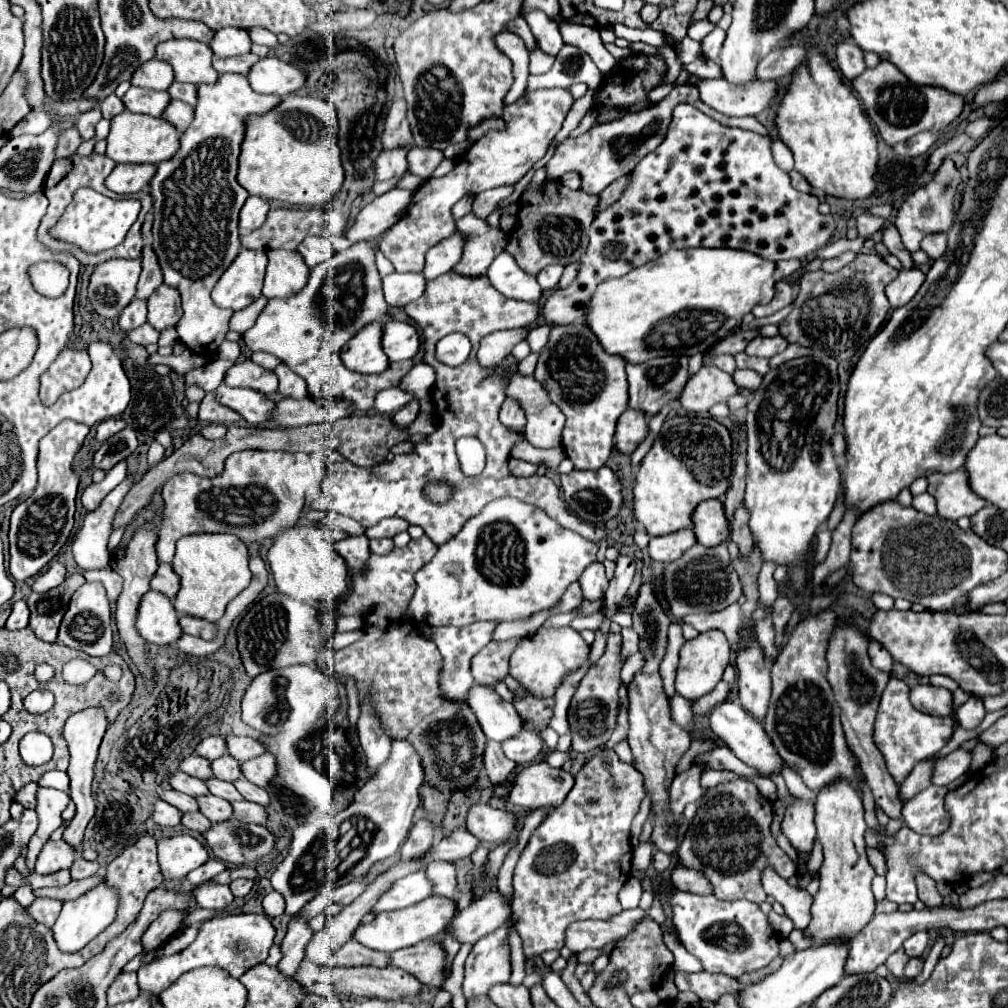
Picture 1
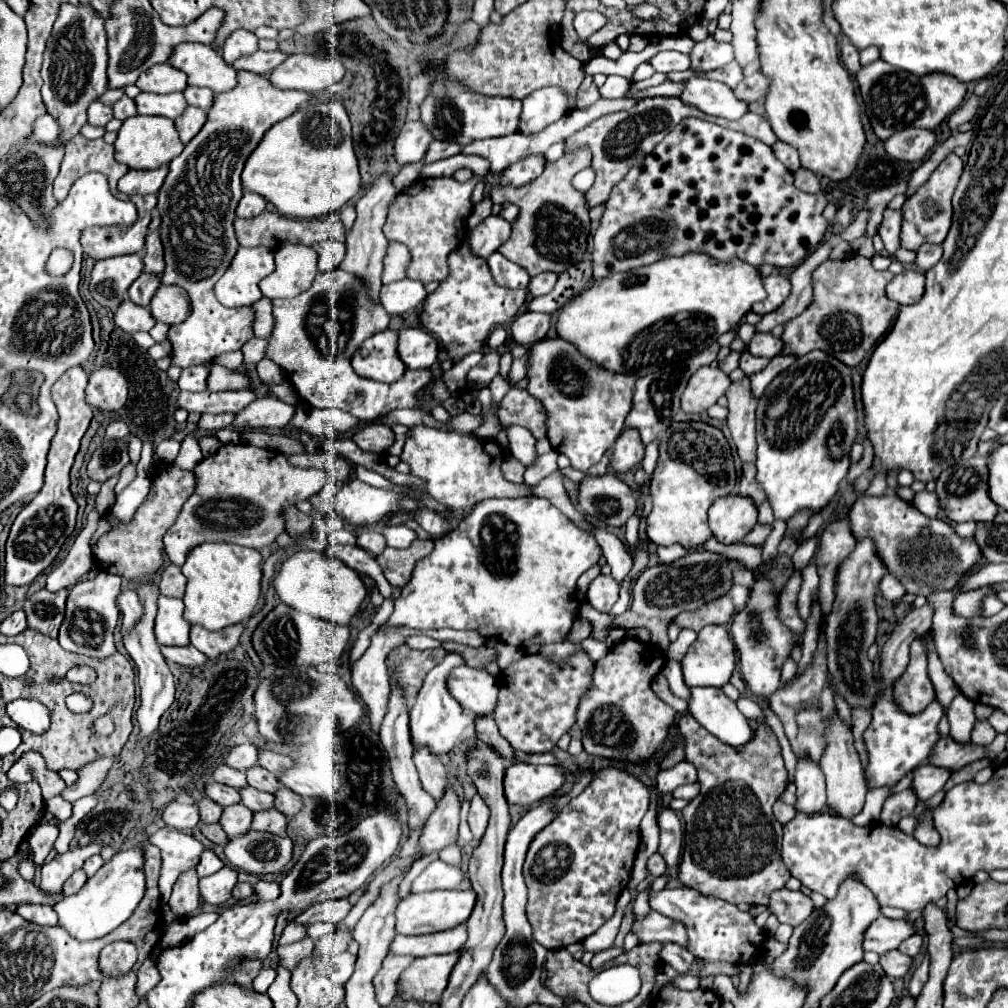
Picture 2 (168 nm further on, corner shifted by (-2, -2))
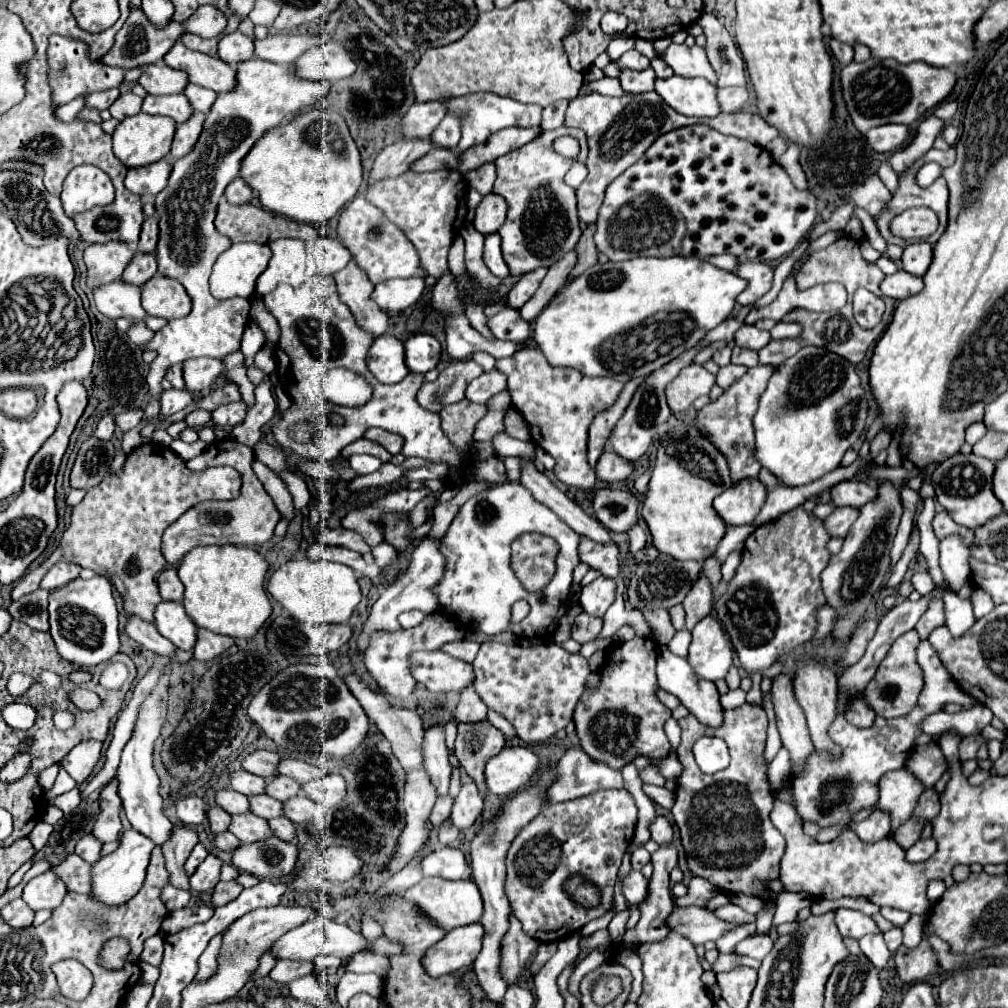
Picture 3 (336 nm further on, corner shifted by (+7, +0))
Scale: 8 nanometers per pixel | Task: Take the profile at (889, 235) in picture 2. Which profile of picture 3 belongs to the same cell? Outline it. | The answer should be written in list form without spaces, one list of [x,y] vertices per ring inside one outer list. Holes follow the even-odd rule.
[[[870,176],[862,186],[858,186],[858,190],[852,190],[850,196],[854,198],[854,204],[858,208],[864,208],[872,216],[872,220],[876,220],[892,200],[888,188],[878,176]]]

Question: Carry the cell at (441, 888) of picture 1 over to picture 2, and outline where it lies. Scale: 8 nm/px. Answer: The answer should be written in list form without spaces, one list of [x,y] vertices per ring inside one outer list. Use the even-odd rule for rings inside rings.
[[[449,844],[449,846],[445,846],[445,848],[439,852],[439,858],[441,858],[443,862],[449,862],[449,864],[459,866],[459,864],[461,864],[461,848],[459,848],[457,844]]]

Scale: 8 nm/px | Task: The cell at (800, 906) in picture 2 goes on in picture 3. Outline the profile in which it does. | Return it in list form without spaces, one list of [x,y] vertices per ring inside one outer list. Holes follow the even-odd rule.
[[[730,896],[730,902],[738,904],[742,910],[752,912],[752,914],[758,914],[758,910],[762,910],[766,906],[764,900],[758,896]]]

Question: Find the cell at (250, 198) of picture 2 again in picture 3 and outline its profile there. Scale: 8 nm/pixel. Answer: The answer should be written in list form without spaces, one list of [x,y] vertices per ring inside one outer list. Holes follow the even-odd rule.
[[[236,178],[234,182],[230,182],[230,186],[226,188],[226,198],[230,204],[234,206],[242,206],[248,204],[252,200],[252,190],[244,184],[242,178]]]

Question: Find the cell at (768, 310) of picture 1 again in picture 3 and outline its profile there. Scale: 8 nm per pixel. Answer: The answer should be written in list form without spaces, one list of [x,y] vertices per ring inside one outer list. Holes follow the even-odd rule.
[[[742,262],[738,266],[738,276],[748,278],[748,288],[736,298],[740,306],[752,306],[772,288],[772,268],[762,262]]]

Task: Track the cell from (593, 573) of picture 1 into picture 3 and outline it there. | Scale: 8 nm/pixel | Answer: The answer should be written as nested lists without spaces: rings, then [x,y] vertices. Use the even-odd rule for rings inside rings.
[[[600,576],[594,582],[586,584],[580,594],[582,610],[592,616],[604,616],[608,606],[614,602],[614,590],[616,584],[608,576]]]

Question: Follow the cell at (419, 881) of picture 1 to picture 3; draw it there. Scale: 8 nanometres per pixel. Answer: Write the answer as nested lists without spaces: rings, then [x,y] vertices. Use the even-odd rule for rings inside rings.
[[[438,848],[434,854],[422,860],[422,876],[438,876],[446,880],[466,880],[470,878],[470,866],[460,850]]]

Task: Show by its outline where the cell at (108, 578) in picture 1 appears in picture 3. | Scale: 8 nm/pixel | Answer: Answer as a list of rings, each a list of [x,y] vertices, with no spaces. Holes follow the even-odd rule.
[[[126,616],[126,626],[124,626],[124,632],[128,634],[128,638],[132,638],[134,642],[138,642],[140,646],[152,650],[152,652],[158,652],[158,654],[166,654],[166,656],[172,656],[176,646],[172,642],[168,642],[166,638],[162,638],[158,634],[158,630],[150,624],[150,622],[144,622],[142,618],[138,616]]]

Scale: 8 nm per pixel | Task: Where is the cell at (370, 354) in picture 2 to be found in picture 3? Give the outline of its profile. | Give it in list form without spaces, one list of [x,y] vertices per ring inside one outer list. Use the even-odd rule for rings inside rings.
[[[390,334],[374,338],[368,350],[366,364],[368,370],[378,378],[378,382],[384,384],[394,384],[408,374],[408,368],[404,364],[404,346]]]

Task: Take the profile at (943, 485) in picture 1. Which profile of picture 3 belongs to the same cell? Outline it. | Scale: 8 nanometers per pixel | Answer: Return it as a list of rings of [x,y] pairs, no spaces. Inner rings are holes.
[[[956,454],[954,458],[948,458],[946,462],[942,462],[930,476],[930,482],[936,490],[936,500],[952,516],[956,524],[966,528],[976,528],[1002,512],[1002,504],[992,494],[994,466],[996,462],[990,462],[976,454],[968,454],[968,456]]]

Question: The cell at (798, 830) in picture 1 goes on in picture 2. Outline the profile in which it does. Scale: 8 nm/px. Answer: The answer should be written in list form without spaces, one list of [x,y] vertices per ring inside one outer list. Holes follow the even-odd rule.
[[[797,756],[793,782],[797,786],[797,812],[815,814],[825,806],[827,798],[823,770],[815,760],[811,760],[809,756]]]

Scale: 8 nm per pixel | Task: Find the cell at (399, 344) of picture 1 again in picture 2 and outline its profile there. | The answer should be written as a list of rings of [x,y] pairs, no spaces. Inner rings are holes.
[[[407,328],[399,334],[399,356],[411,370],[431,368],[439,358],[439,342],[429,332]]]

